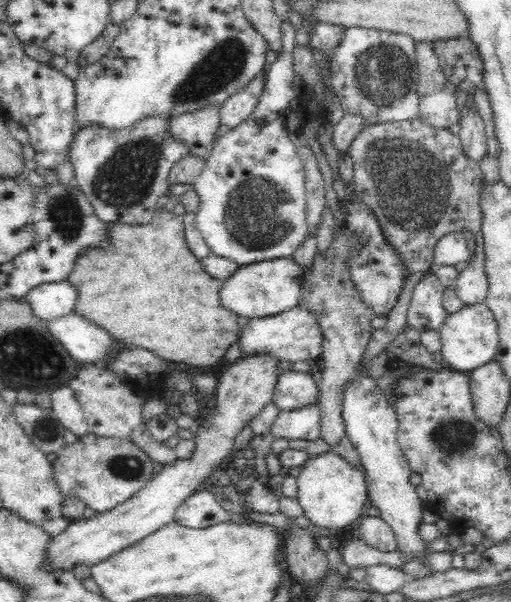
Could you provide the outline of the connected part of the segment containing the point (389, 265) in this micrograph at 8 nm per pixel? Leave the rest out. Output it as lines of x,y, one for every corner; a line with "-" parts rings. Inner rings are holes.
349,201
343,202
343,207
348,208
349,214
345,217
344,225
348,230
356,233
360,238
360,255
350,259
350,276
356,283
356,288
362,294
362,300
374,308
374,312
380,316
388,315
389,311
396,305
397,297
404,285
405,266
400,263
397,253
393,252
391,245
387,244
383,233
380,231
377,219
372,212
361,204
350,204

